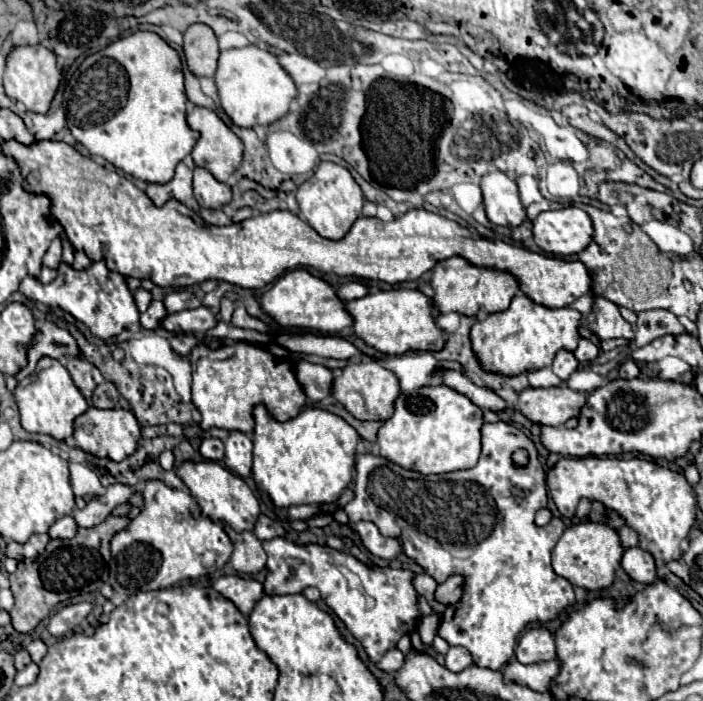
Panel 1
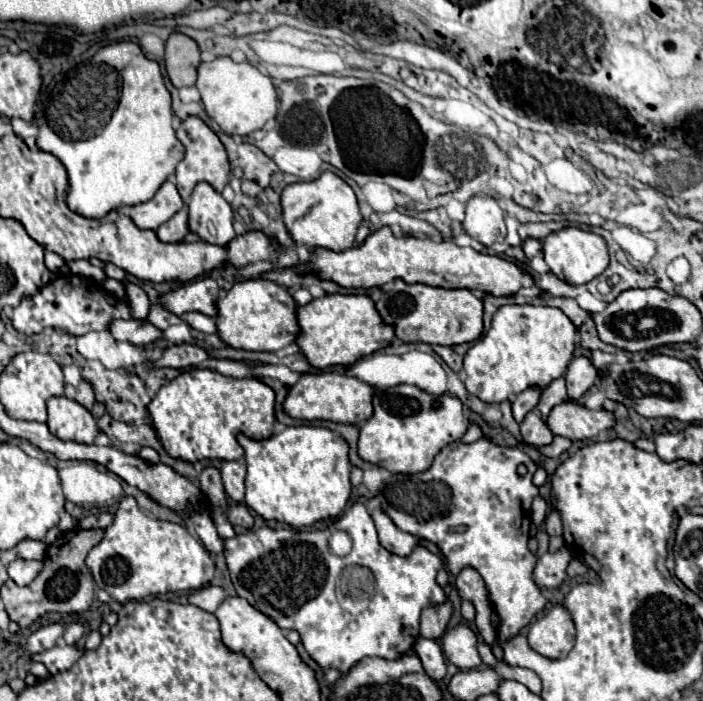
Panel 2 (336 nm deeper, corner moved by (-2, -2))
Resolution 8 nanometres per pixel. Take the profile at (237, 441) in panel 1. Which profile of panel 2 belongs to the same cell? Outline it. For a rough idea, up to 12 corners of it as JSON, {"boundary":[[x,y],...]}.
{"boundary":[[241,460],[223,462],[223,486],[233,502],[245,498]]}

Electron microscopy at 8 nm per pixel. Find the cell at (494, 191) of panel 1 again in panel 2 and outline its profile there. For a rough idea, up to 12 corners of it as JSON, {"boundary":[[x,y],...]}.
{"boundary":[[493,196],[467,202],[463,228],[483,246],[505,240]]}

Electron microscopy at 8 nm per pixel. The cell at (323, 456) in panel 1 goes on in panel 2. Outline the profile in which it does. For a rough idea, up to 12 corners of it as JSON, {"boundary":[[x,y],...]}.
{"boundary":[[289,426],[245,448],[245,504],[295,528],[351,494],[349,444]]}

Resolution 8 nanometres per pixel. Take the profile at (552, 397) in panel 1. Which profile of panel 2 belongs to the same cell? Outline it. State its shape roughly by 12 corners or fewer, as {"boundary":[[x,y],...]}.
{"boundary":[[573,400],[553,406],[545,424],[557,436],[585,440],[615,424],[607,410]]}

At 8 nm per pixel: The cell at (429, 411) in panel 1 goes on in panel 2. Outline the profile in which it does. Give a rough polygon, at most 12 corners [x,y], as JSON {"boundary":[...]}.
{"boundary":[[411,384],[377,390],[359,456],[429,470],[469,428],[463,404]]}

